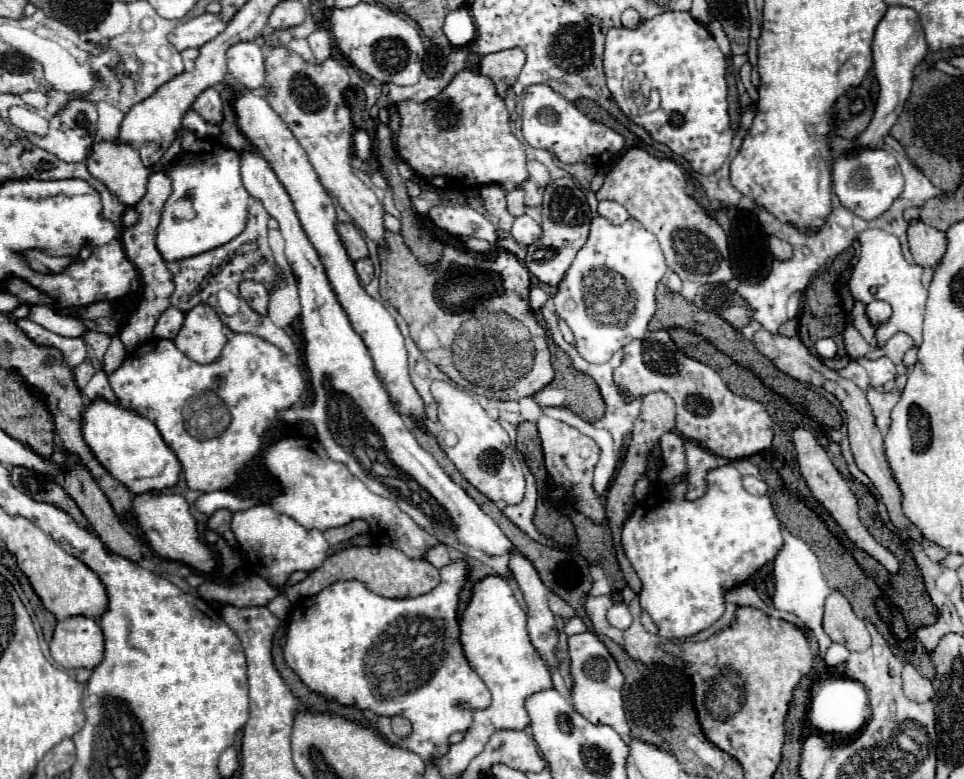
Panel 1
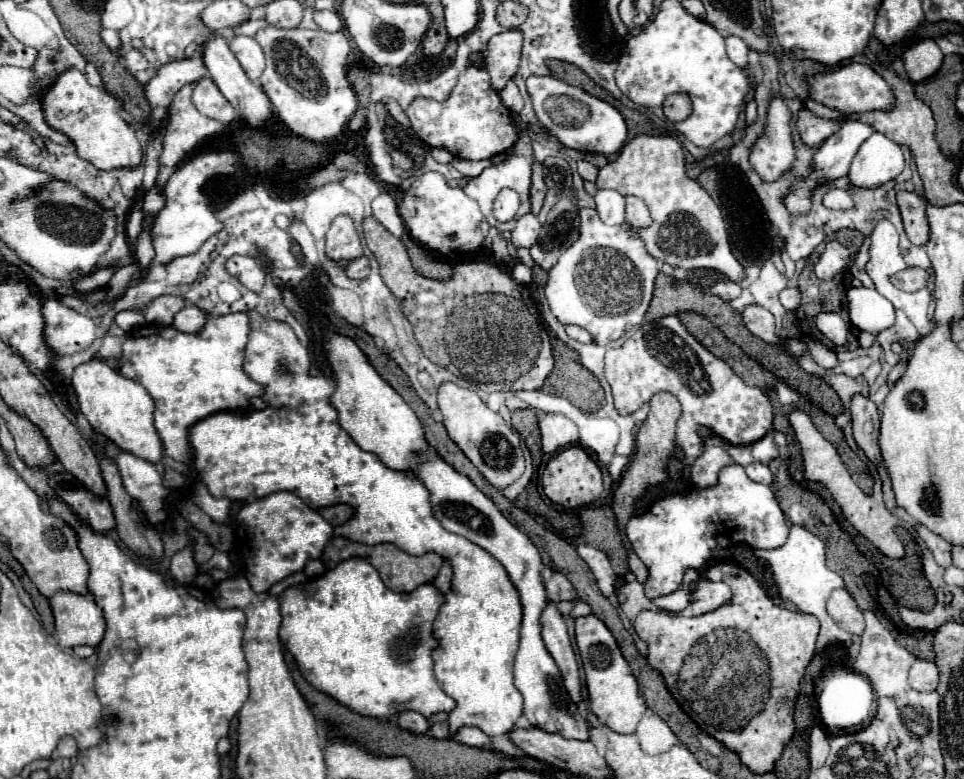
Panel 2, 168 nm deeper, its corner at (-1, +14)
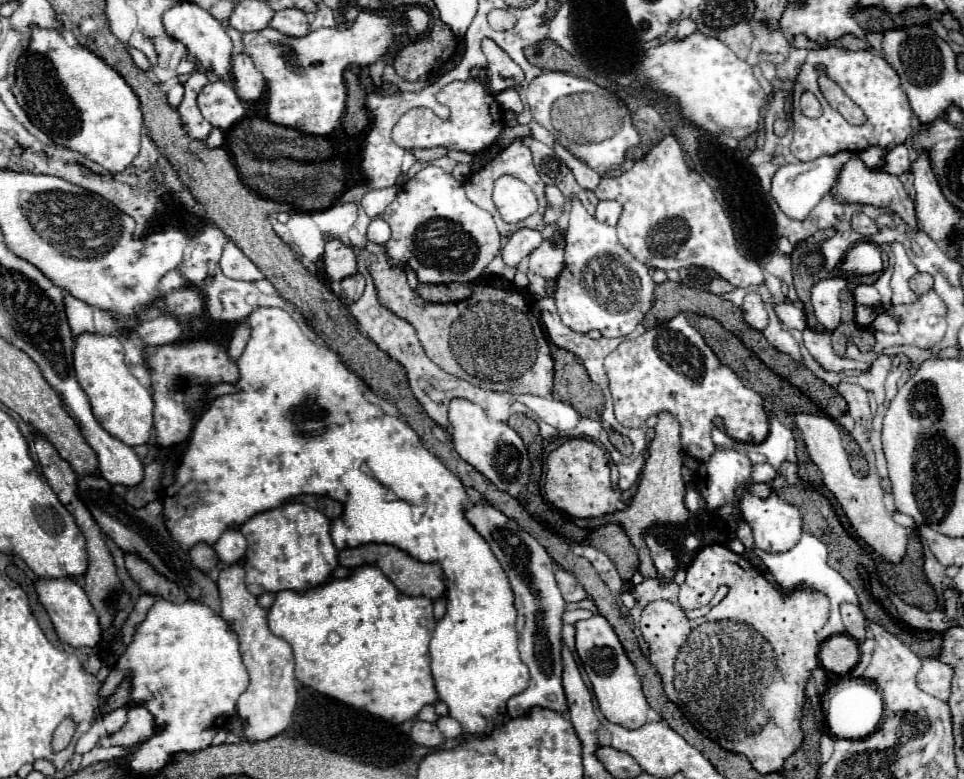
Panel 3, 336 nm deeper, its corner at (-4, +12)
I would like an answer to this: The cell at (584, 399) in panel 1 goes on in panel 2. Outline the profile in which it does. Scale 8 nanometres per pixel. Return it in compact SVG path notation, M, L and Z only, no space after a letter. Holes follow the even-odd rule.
M552 337L554 349L554 371L546 379L544 391L566 397L582 411L598 411L604 403L604 391L598 379L578 363L576 353L562 341Z

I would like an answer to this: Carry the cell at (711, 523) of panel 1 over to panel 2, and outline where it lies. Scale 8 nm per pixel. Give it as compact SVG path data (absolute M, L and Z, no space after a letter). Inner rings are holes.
M728 465L720 471L718 483L708 489L694 489L686 495L670 495L660 499L652 505L648 513L642 517L632 517L626 525L626 535L634 547L634 553L642 559L642 563L648 567L650 575L646 581L646 595L650 599L674 593L682 585L682 575L688 567L702 569L704 563L710 559L710 553L714 548L726 548L734 543L743 542L754 549L778 549L784 545L788 537L788 519L782 513L772 489L762 483L754 483L746 473L742 465Z

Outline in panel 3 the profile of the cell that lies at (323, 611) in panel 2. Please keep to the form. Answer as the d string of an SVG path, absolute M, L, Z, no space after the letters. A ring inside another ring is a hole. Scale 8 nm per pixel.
M375 565L355 567L349 577L345 577L345 579L329 579L327 583L311 587L311 589L307 589L303 593L299 593L299 591L279 591L273 607L269 609L269 629L277 637L285 639L291 645L293 655L295 655L295 677L303 685L307 685L307 687L311 687L311 689L315 689L315 691L319 691L319 693L323 693L327 697L333 697L333 699L337 699L341 703L347 703L347 705L351 705L351 707L355 707L359 711L367 711L367 713L371 713L375 717L381 717L381 719L385 719L389 723L403 723L403 721L415 719L417 713L425 705L435 705L439 701L439 695L437 695L437 689L435 689L435 681L433 681L433 675L431 675L431 667L429 667L431 665L429 639L431 639L433 629L435 629L433 601L427 599L427 597L407 597L407 595L399 593L393 587L393 583Z

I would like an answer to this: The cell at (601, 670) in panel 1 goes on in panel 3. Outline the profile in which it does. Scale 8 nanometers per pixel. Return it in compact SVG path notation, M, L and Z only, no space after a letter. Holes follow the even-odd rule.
M593 615L587 621L577 621L575 627L577 627L577 653L589 675L599 709L605 715L605 719L625 729L643 727L647 721L649 703L641 691L641 679L637 677L633 663L627 659L625 649L621 647L613 627L607 623L603 615Z

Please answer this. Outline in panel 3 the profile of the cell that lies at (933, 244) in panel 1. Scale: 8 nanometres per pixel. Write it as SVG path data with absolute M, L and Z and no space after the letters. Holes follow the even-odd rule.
M857 157L851 159L851 163L847 163L847 167L843 167L843 175L839 175L839 187L835 187L833 195L835 195L837 201L849 201L849 203L865 203L865 205L875 205L875 207L887 207L887 209L895 211L913 231L919 229L915 203L909 197L909 193L905 191L903 183L895 175L887 175L887 173L879 173L879 171L867 171L867 167L863 167L863 163Z

